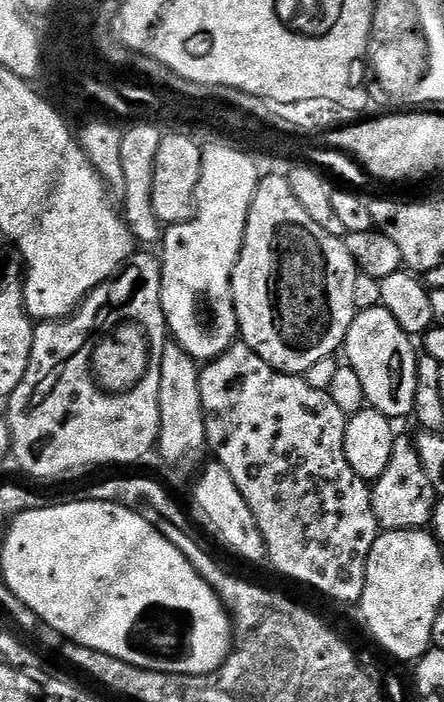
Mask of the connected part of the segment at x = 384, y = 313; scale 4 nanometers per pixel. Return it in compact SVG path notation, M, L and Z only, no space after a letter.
M382 306L357 311L354 322L344 339L342 352L343 355L348 355L347 367L352 368L354 374L358 374L358 378L362 381L367 407L376 409L386 417L407 416L408 418L413 415L418 348L416 352L416 348L412 344L415 344L413 337L404 332L402 326L398 326L398 322L394 322L394 314L390 314L390 310L386 310Z

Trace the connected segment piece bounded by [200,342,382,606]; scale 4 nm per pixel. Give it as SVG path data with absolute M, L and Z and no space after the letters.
M237 342L227 348L216 360L207 361L200 369L200 393L202 394L202 410L204 411L204 425L206 426L206 444L215 459L226 470L230 470L230 478L234 478L234 486L246 498L246 506L254 514L254 522L258 522L258 528L265 540L267 563L272 563L284 576L297 580L300 584L309 584L320 592L325 592L332 600L341 600L344 604L359 605L364 593L364 579L366 578L366 566L368 555L374 546L377 536L382 529L376 520L374 506L372 505L372 489L369 481L363 480L350 466L344 449L344 435L346 434L347 419L342 410L338 410L334 398L315 383L307 384L305 377L291 372L278 372L271 368L254 349L249 348L243 342Z

